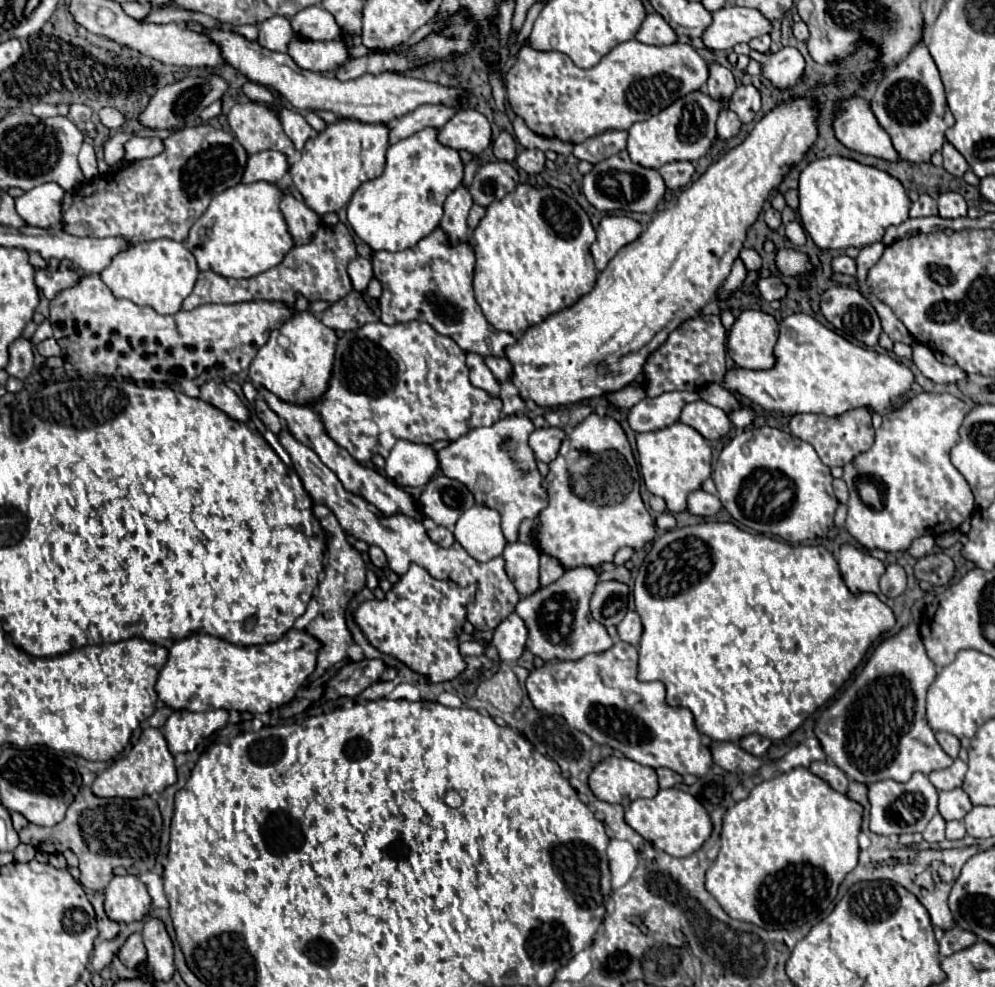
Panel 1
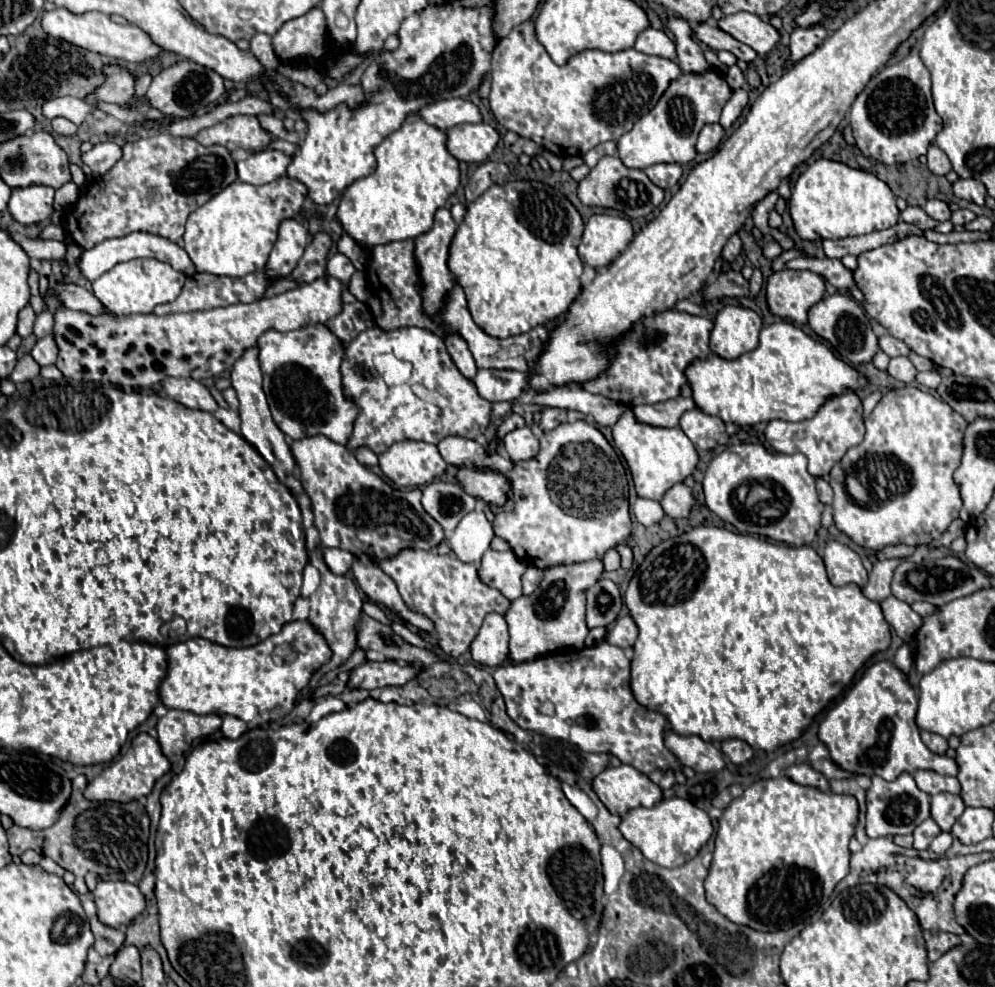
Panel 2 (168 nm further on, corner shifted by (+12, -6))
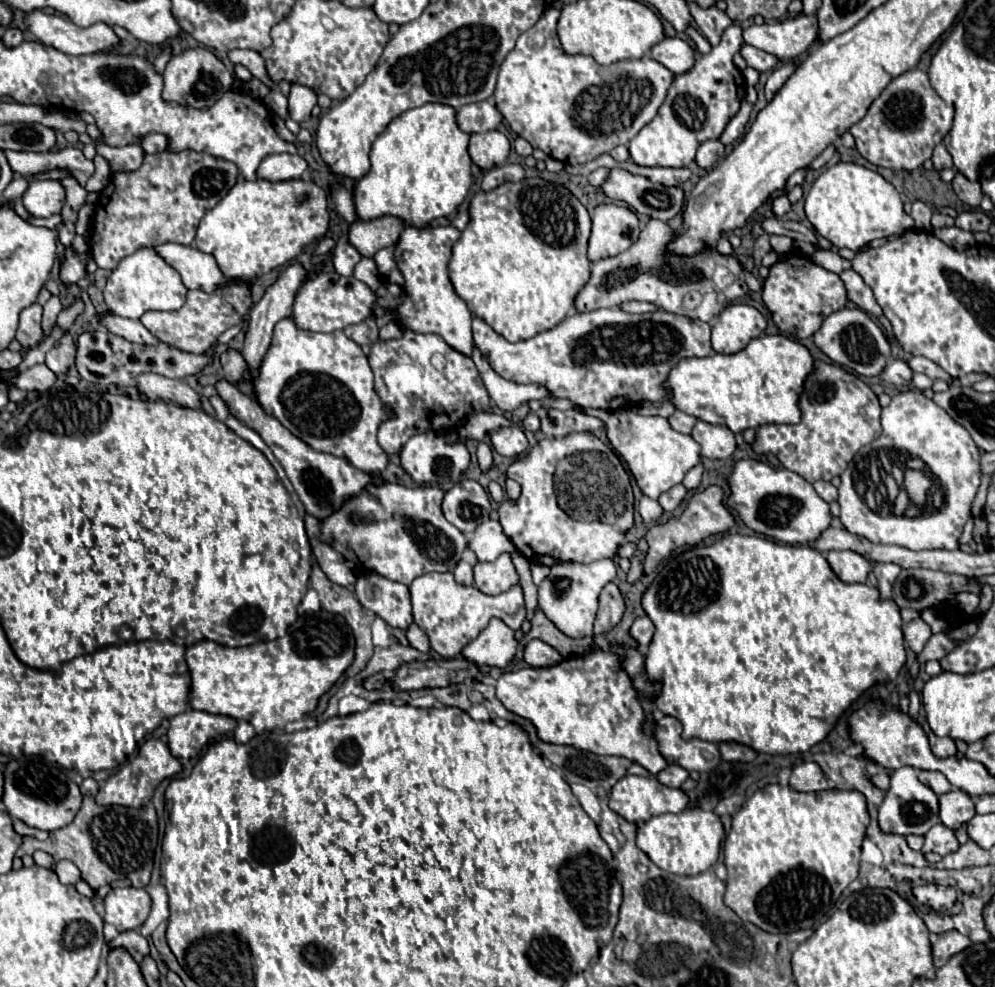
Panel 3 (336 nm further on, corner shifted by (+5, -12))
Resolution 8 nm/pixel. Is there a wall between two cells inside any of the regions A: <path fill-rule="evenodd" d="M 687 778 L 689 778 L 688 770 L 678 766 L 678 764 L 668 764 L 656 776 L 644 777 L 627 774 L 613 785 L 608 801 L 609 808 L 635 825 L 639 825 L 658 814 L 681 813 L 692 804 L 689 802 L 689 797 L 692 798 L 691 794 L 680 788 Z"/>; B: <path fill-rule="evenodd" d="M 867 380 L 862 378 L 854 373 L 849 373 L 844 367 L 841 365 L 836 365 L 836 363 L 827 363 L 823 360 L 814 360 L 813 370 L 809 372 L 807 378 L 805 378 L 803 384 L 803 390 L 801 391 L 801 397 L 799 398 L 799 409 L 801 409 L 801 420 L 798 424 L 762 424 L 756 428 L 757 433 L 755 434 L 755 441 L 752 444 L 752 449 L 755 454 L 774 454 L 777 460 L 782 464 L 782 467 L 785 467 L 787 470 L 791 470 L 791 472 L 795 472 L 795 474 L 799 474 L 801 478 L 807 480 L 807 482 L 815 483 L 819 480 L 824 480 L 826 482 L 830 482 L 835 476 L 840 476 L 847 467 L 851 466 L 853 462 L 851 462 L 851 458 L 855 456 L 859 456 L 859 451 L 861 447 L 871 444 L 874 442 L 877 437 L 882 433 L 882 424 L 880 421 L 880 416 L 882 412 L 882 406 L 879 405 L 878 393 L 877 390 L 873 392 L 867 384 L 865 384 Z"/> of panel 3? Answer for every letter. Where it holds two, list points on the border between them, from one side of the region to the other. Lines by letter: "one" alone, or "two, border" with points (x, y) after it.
A: two, border (655, 777), (670, 787), (679, 788)
B: one

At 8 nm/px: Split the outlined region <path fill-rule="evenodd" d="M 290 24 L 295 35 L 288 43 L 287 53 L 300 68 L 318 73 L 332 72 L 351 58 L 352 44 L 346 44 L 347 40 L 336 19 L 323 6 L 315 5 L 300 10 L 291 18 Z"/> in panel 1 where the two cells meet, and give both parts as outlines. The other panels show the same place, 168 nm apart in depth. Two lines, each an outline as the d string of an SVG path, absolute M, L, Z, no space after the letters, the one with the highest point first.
M321 5L300 10L290 20L295 35L312 41L339 41L345 38L336 19Z
M294 35L288 43L287 53L300 68L311 72L325 73L337 71L351 58L352 44L346 44L346 38L339 41L304 40Z

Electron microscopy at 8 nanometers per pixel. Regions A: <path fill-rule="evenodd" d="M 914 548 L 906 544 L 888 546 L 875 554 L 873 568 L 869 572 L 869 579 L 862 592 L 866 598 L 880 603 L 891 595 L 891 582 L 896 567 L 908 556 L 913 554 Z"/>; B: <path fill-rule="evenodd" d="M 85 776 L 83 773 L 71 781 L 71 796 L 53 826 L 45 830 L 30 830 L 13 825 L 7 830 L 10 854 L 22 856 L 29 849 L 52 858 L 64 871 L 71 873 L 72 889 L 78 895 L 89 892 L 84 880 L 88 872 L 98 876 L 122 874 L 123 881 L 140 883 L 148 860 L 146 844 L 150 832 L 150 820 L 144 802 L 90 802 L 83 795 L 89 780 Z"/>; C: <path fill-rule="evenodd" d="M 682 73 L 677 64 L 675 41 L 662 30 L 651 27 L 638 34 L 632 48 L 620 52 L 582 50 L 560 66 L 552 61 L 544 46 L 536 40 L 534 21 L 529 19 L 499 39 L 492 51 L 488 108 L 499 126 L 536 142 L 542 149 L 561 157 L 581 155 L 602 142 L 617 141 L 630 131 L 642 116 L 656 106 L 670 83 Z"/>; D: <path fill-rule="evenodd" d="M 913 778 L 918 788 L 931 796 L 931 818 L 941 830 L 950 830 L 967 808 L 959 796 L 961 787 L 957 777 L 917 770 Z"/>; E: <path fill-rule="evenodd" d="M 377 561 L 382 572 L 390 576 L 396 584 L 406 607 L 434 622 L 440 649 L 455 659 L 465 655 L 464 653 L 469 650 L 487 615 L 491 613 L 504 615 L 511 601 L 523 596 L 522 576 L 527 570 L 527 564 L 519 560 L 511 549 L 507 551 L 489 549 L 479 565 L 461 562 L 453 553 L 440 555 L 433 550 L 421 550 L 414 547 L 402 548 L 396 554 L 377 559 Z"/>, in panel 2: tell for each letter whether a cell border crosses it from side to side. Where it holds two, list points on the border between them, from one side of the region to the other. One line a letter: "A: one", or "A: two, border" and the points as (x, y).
A: two, border (903, 559), (901, 557), (890, 557), (875, 560)
B: one
C: two, border (633, 47), (643, 53), (668, 57), (676, 61)
D: two, border (958, 795), (942, 791), (931, 796)
E: two, border (479, 565), (477, 569), (479, 577), (486, 584), (499, 589), (511, 600)

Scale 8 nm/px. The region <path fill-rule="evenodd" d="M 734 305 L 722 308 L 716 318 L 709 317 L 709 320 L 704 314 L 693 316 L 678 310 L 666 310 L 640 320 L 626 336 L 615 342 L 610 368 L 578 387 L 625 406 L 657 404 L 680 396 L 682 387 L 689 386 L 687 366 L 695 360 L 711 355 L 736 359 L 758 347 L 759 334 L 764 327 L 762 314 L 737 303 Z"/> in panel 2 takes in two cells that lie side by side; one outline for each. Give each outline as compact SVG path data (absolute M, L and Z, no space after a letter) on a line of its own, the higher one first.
M737 303L734 305L722 308L718 312L718 316L712 318L713 330L710 335L710 349L712 349L713 355L724 359L740 358L742 354L755 350L759 344L759 334L764 327L760 312L741 307Z
M666 310L640 320L626 336L615 342L610 368L578 387L625 406L657 404L680 396L682 387L689 386L687 366L713 355L710 349L713 321L705 317L704 314L693 316L678 310Z

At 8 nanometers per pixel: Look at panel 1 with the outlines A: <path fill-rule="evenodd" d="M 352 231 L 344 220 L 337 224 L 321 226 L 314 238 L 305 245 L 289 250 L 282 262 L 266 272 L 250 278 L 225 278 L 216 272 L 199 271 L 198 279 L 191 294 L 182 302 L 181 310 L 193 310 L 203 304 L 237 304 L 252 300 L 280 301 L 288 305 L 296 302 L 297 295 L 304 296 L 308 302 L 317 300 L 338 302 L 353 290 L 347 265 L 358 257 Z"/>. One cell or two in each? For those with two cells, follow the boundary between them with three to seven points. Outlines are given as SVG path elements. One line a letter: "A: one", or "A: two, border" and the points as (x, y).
A: one

